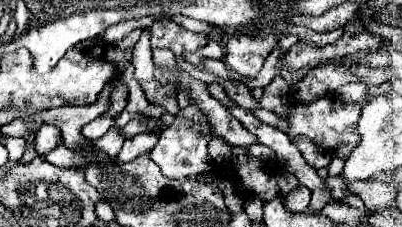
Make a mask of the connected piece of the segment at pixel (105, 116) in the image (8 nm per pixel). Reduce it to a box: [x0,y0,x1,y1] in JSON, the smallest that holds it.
[81,113,117,140]

